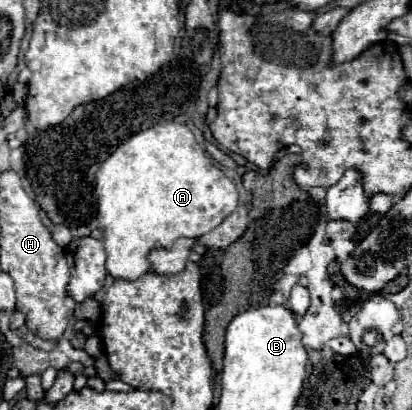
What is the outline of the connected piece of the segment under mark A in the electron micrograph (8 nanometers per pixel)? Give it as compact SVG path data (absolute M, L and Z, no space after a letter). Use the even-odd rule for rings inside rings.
M162 122L134 134L120 144L96 172L98 222L108 260L106 270L114 278L136 280L150 270L146 254L152 248L170 248L178 238L198 238L220 226L238 206L236 184L214 164L196 142L192 130L182 122Z

